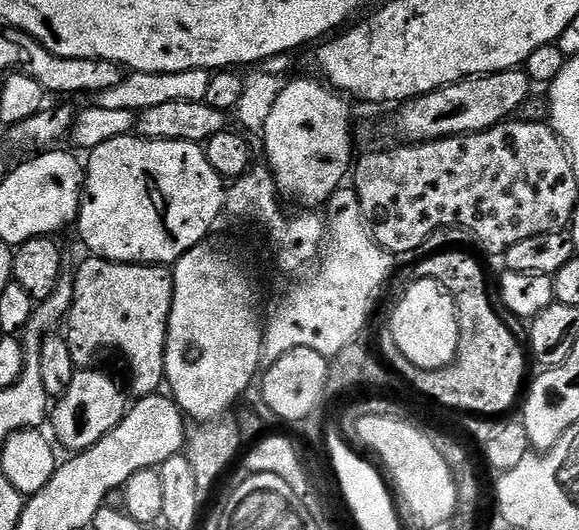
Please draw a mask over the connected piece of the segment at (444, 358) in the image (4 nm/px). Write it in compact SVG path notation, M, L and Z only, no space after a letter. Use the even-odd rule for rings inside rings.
M419 278L411 281L411 286L402 294L402 299L394 306L390 314L390 334L392 345L400 348L400 352L413 366L421 370L439 370L454 361L458 351L458 313L454 298L436 280Z

